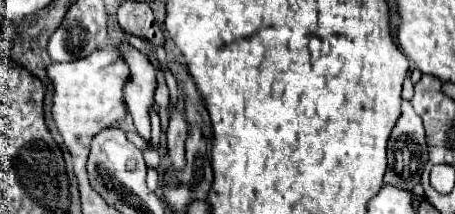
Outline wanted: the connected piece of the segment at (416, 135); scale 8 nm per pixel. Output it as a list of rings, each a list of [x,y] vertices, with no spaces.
[[[402,101],[400,119],[394,125],[390,141],[388,141],[388,167],[386,167],[384,183],[394,185],[394,187],[404,187],[406,191],[412,193],[414,185],[420,183],[420,175],[422,175],[422,169],[424,169],[426,161],[428,161],[428,147],[426,147],[422,119],[416,115],[410,101]]]

